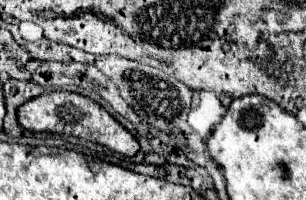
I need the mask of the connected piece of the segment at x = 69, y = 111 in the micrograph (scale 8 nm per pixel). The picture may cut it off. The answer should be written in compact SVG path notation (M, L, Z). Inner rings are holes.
M54 91L54 93L38 95L30 101L26 101L18 109L18 123L28 131L48 131L48 133L74 135L74 137L80 137L86 141L94 141L116 153L128 155L128 157L136 155L140 149L136 137L124 125L120 125L100 103L96 103L84 95L78 95L78 93Z

